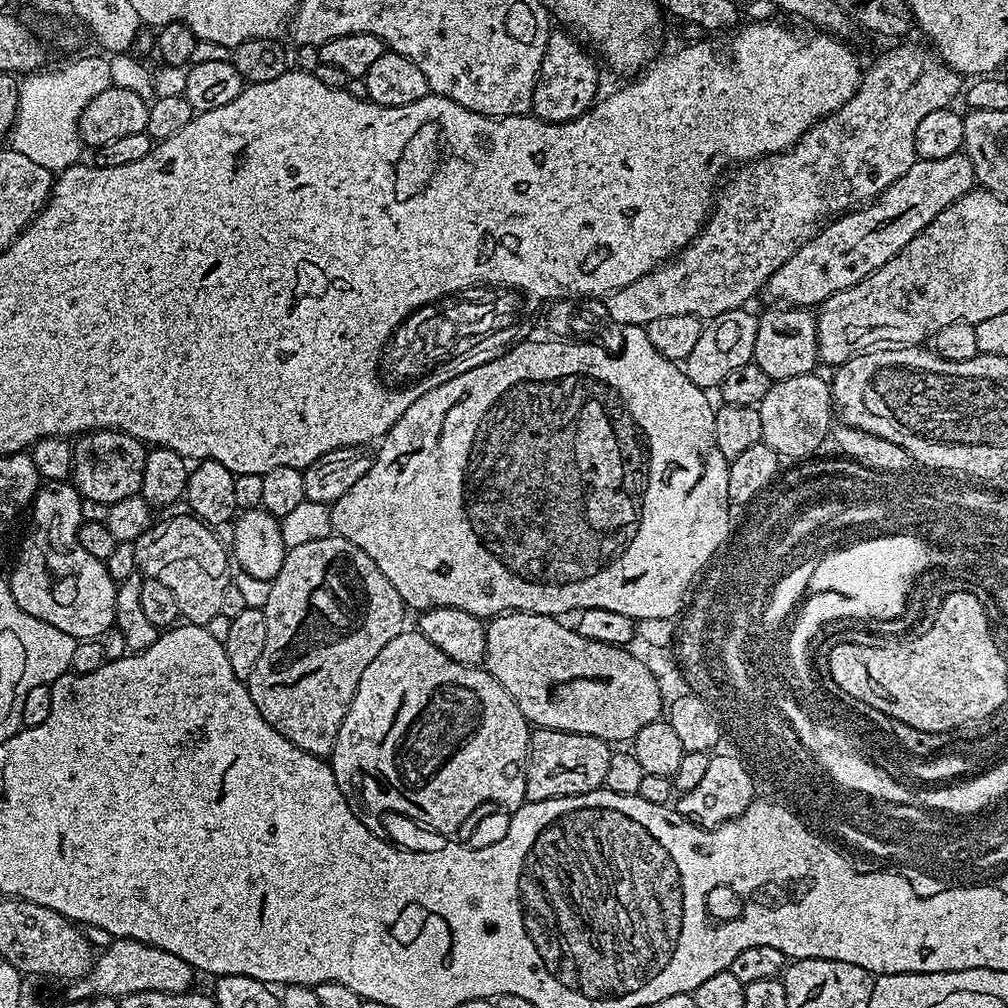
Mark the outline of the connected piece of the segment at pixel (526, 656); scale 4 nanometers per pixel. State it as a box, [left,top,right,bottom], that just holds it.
[483,612,666,742]

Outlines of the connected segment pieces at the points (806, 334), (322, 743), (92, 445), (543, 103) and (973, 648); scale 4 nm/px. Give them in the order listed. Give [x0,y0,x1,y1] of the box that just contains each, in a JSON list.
[[752,306,820,381],[246,534,406,758],[71,432,148,504],[531,30,600,124],[826,592,1002,733]]

